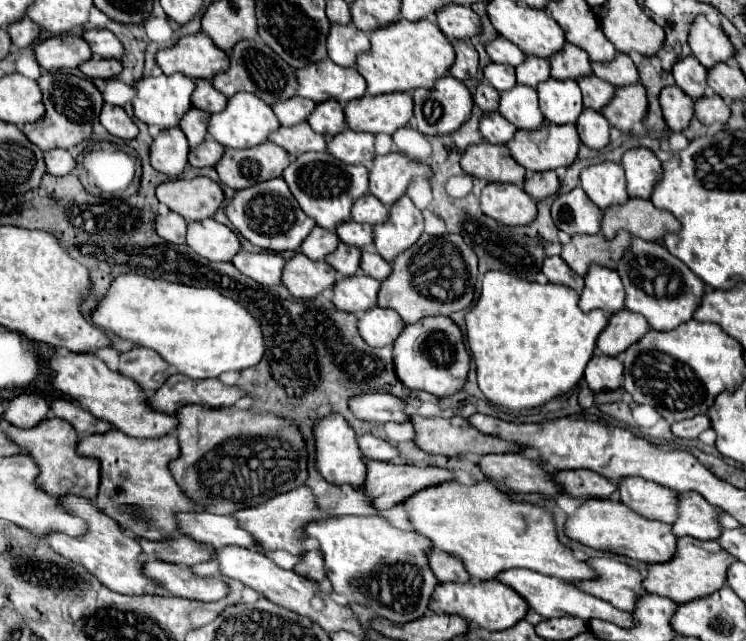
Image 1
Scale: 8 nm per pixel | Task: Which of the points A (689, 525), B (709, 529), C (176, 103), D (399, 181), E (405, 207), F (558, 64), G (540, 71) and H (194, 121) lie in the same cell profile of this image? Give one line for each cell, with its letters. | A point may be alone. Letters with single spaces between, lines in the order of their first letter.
A B
C
D
E
F
G
H

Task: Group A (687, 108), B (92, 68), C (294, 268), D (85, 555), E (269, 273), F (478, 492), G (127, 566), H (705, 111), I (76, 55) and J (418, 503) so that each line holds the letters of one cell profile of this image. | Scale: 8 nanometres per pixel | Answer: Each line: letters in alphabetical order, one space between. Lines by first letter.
A
B
C
D G
E
F J
H
I

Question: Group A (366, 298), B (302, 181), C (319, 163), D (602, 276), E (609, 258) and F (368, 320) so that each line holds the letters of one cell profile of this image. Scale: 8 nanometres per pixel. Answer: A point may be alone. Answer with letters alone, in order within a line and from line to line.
A
B C
D
E
F

